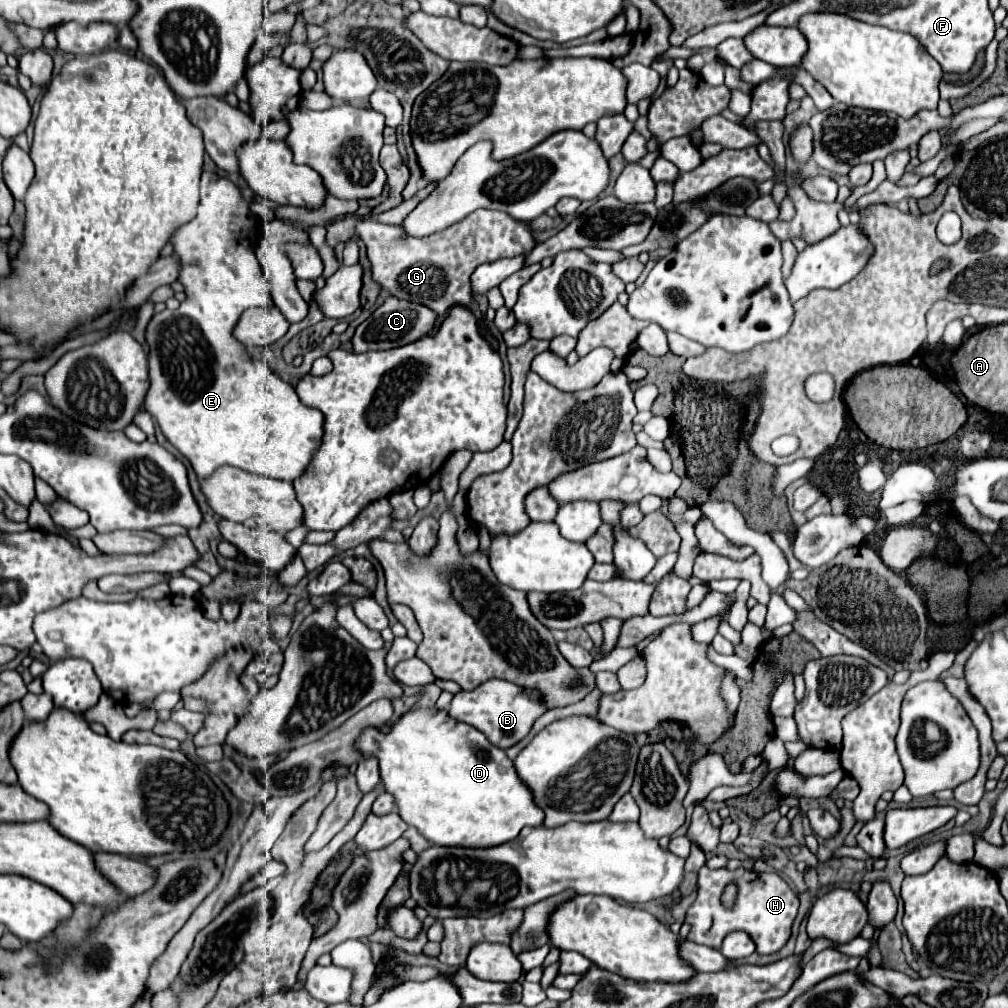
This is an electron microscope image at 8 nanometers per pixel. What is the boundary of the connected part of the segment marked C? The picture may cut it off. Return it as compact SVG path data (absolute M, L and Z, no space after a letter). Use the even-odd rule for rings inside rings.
M388 297L366 321L362 321L356 327L356 333L352 337L352 345L354 345L356 353L402 347L402 345L418 341L422 335L428 335L434 327L434 321L436 321L436 313L430 307L418 305L412 301L400 301L396 297Z

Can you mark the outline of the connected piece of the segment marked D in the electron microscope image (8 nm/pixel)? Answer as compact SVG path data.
M410 709L392 723L388 733L382 733L378 727L366 727L362 729L354 747L360 753L360 761L368 757L378 759L380 779L384 789L394 797L398 815L408 825L416 827L430 843L490 847L512 841L524 827L542 825L542 809L534 805L530 791L526 785L522 785L522 781L518 781L514 765L506 753L492 745L484 733L472 725L454 721L446 709Z

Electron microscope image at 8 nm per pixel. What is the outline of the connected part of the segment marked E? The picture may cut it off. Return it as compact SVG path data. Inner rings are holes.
M202 173L202 181L200 181L200 207L198 213L192 221L184 223L174 235L172 235L172 243L174 243L174 253L180 257L182 261L182 273L178 277L178 281L182 281L182 285L186 287L188 293L188 303L190 305L180 305L176 311L170 313L162 313L164 321L150 321L146 327L146 343L148 343L148 367L150 367L150 391L144 399L144 409L156 419L156 423L160 425L160 431L164 433L164 437L190 461L192 469L196 471L198 477L208 477L210 473L214 473L214 469L218 469L220 465L234 465L240 467L244 471L256 473L256 475L264 475L264 477L272 477L272 479L282 479L282 481L294 481L298 477L298 473L306 471L308 463L312 461L314 451L318 449L320 441L322 441L322 423L324 417L322 413L314 413L310 407L302 405L302 401L298 399L294 387L290 383L284 383L278 375L274 375L272 369L268 369L268 365L264 361L248 361L242 355L242 345L240 341L234 339L232 329L238 323L238 317L242 315L242 311L246 311L248 307L262 307L262 305L272 305L272 297L268 291L266 281L262 279L260 273L260 263L252 251L252 235L258 231L256 229L256 221L252 217L252 213L248 211L246 203L240 197L238 187L226 179L226 177L218 177L216 173Z

